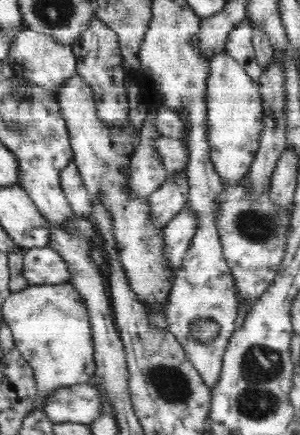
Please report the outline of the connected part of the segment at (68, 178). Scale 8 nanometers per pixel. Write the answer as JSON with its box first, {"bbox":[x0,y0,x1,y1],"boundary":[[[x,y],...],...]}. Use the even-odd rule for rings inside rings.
{"bbox":[60,160,93,219],"boundary":[[[73,160],[61,170],[60,184],[75,216],[91,219],[93,199],[84,186],[81,174]]]}

